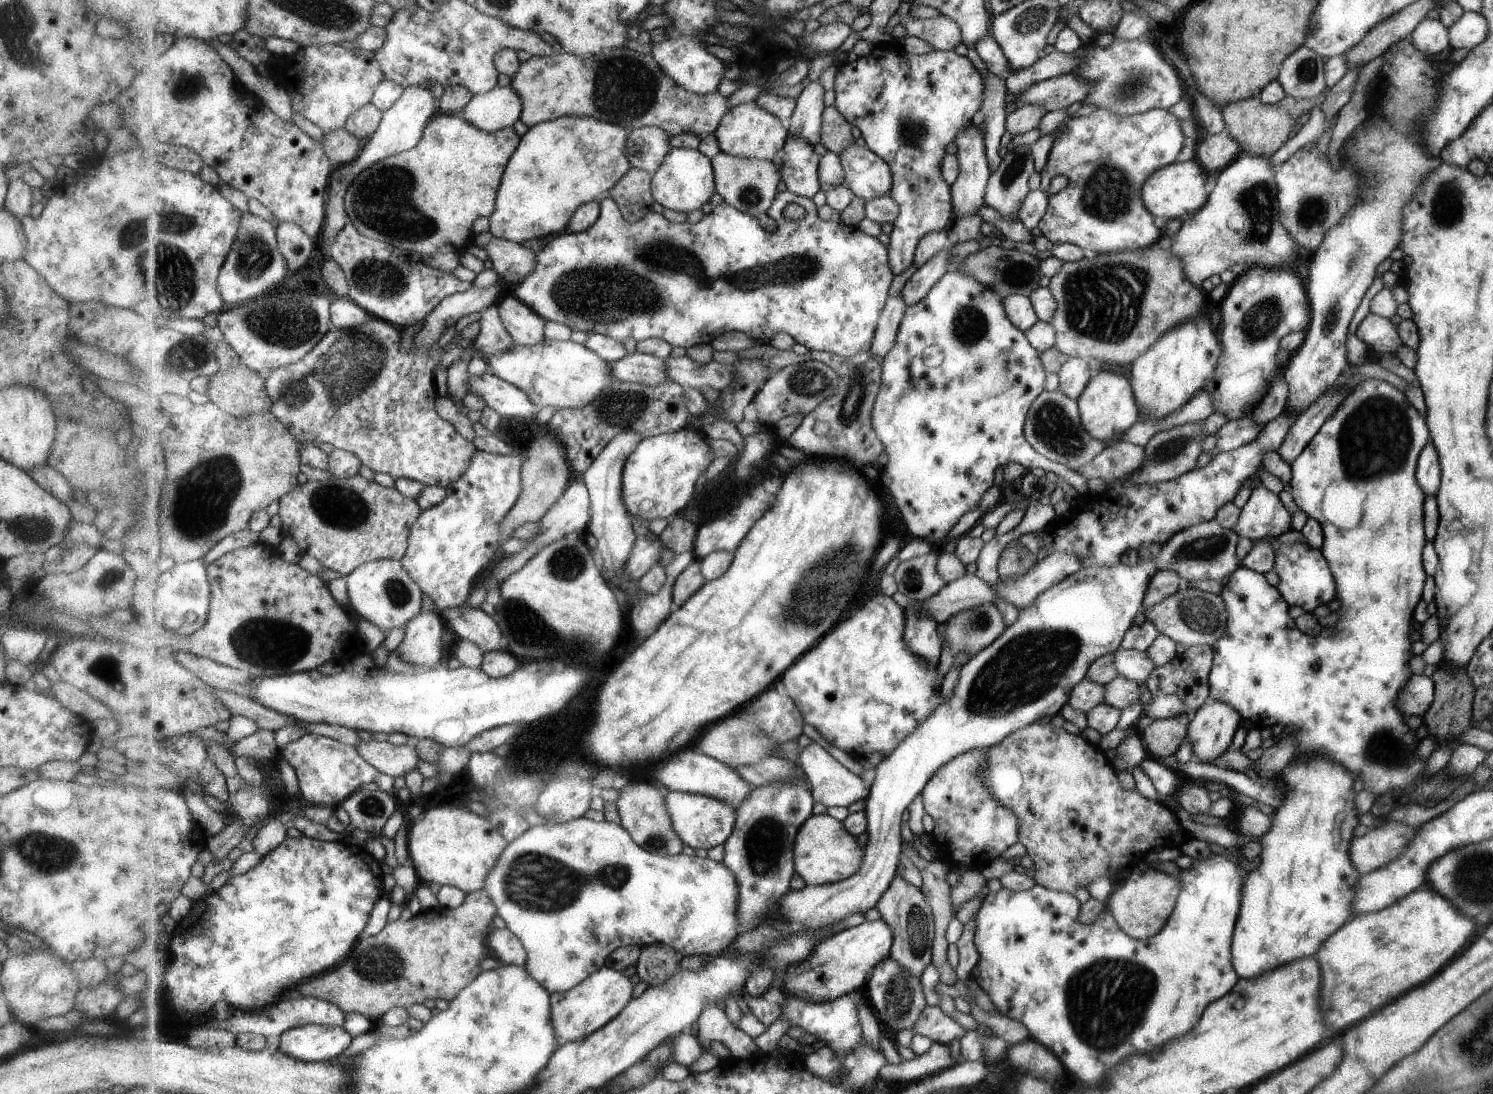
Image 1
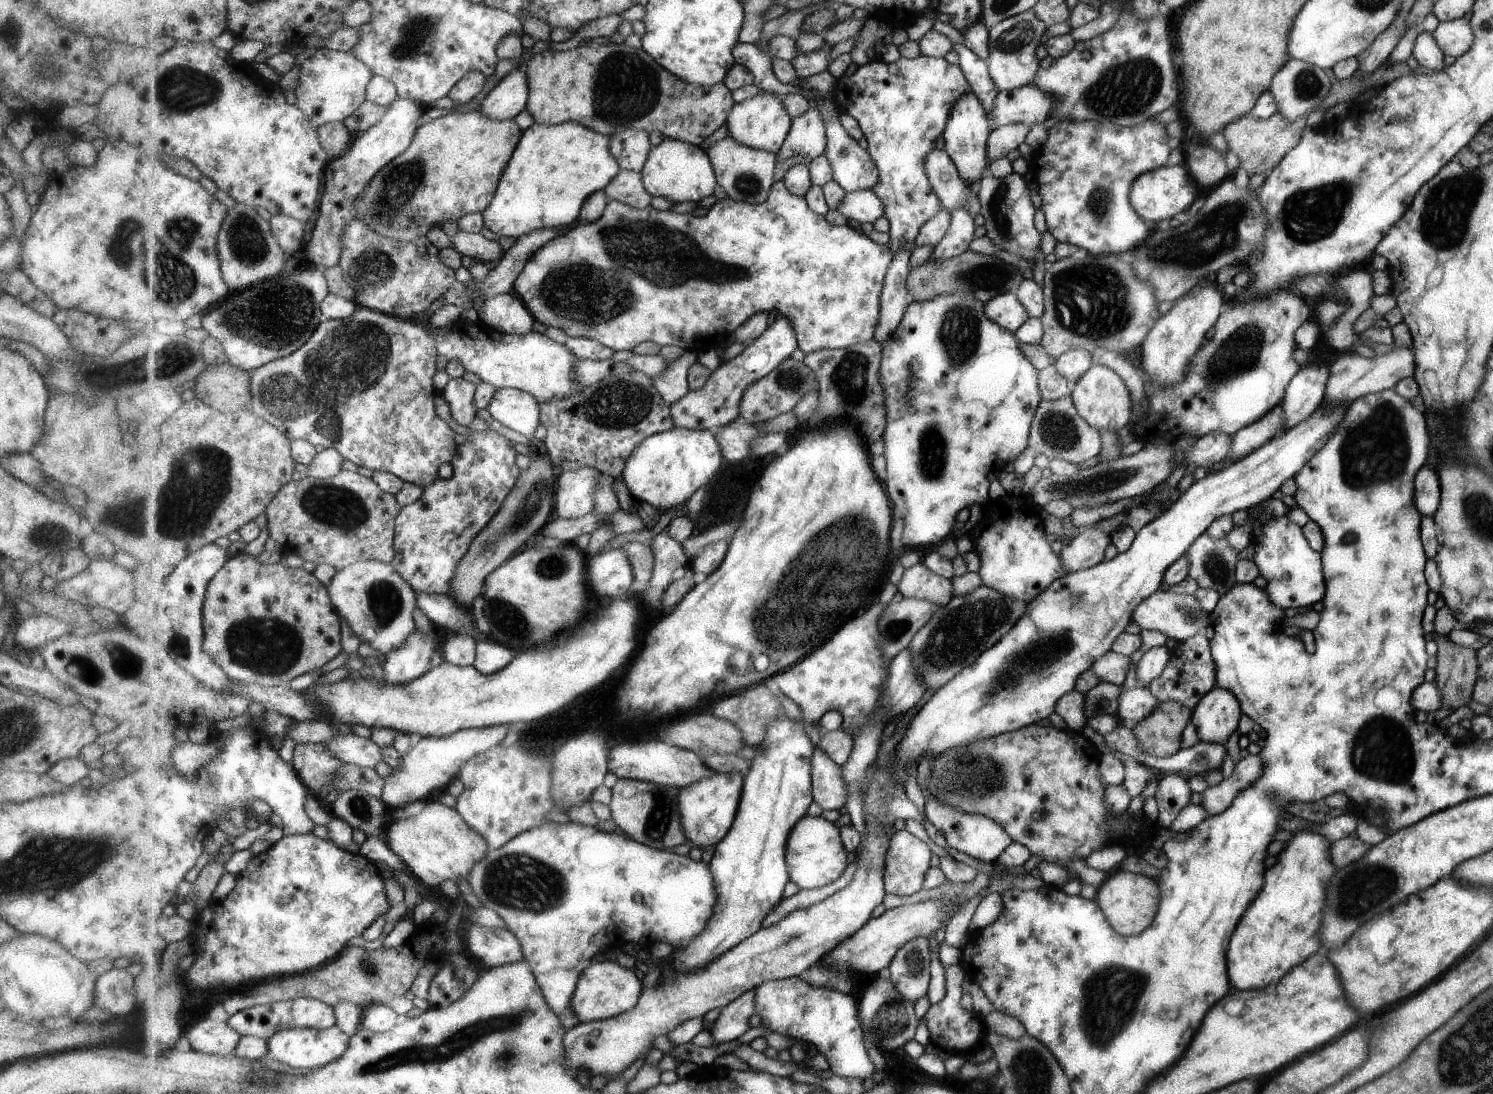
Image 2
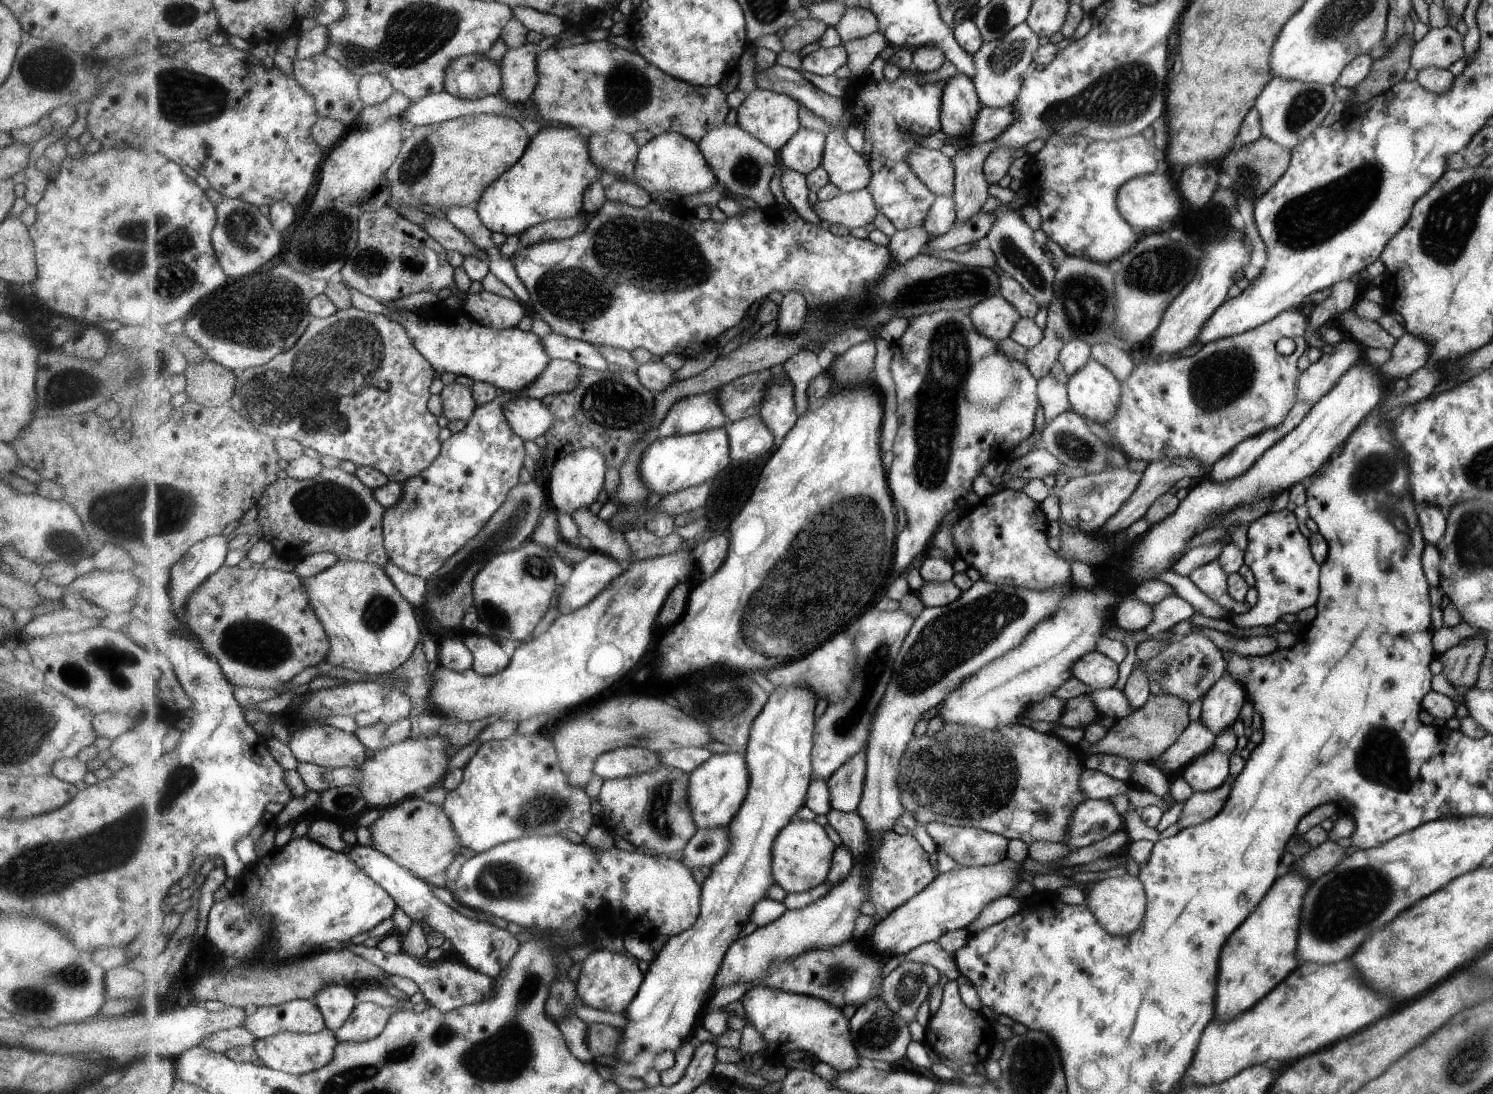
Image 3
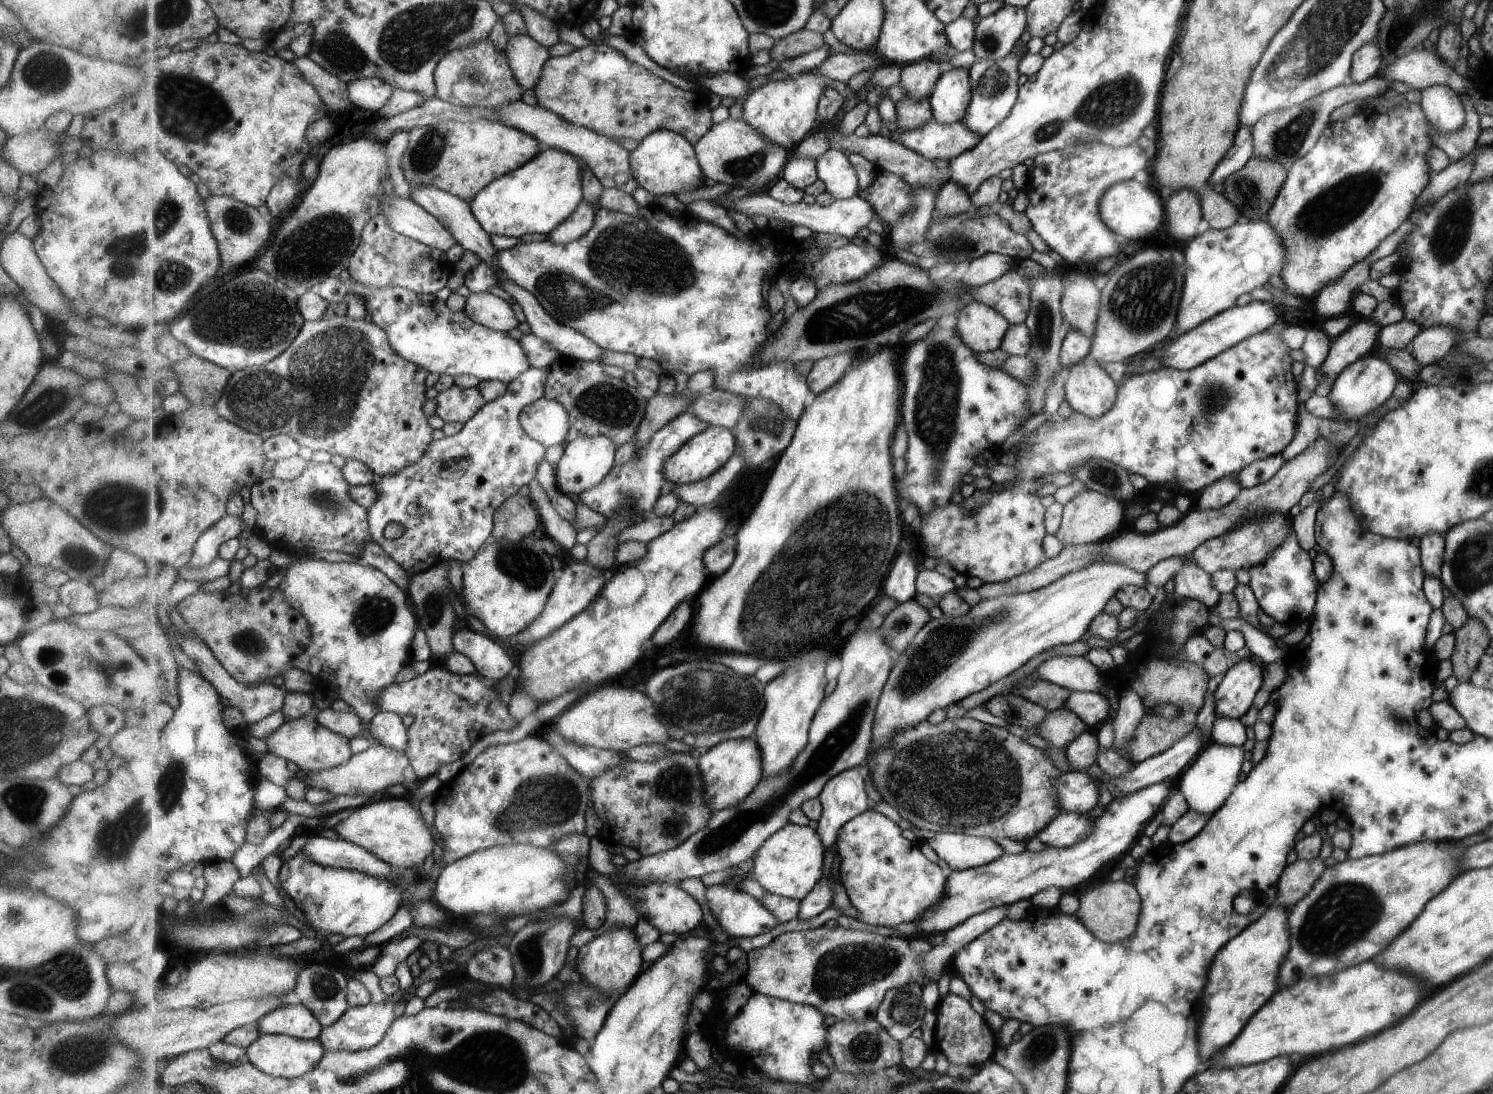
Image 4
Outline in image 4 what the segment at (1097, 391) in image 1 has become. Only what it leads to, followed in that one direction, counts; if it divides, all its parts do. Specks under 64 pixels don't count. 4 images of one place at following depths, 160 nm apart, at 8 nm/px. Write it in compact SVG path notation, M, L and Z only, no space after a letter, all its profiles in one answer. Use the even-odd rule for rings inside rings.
M1081 360L1064 372L1064 400L1073 411L1094 419L1114 406L1117 386L1101 364Z

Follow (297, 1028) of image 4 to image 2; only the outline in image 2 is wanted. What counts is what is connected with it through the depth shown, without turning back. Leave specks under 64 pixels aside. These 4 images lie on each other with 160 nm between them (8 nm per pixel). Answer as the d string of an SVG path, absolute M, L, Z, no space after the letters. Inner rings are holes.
M291 999L273 1004L254 1005L243 1009L228 1018L231 1028L239 1034L253 1035L269 1040L274 1034L282 1030L294 1028L326 1029L335 1026L337 1022L335 1007L317 999Z

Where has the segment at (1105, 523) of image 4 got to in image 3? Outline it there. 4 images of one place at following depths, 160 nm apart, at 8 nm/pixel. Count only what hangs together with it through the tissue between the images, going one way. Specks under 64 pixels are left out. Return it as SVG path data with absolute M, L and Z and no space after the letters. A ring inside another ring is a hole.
M1125 465L1121 467L1105 468L1099 474L1083 473L1077 478L1065 480L1063 486L1049 489L1048 492L1055 494L1059 500L1059 511L1061 520L1067 527L1077 530L1078 532L1095 535L1095 530L1101 528L1121 507L1123 502L1131 496L1135 490L1141 472L1133 472Z

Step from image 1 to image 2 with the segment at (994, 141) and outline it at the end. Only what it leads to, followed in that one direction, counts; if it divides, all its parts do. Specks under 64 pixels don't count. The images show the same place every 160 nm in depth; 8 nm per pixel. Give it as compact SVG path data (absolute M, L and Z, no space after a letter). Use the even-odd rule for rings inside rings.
M952 45L952 50L958 56L957 65L970 83L970 90L975 93L983 108L989 111L994 107L994 100L997 99L999 90L991 78L986 61L975 56L975 53L964 45Z

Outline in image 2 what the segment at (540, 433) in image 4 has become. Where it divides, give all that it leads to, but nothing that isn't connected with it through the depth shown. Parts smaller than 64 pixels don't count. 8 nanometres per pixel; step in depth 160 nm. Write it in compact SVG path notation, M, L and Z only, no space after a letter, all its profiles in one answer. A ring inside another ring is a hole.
M498 388L487 408L501 424L531 438L540 421L540 402L530 392Z

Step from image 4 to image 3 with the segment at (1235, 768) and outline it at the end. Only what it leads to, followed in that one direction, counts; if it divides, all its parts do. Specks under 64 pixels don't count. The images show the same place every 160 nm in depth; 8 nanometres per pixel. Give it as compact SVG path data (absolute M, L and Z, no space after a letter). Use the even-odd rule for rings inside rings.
M1212 747L1207 753L1197 756L1180 771L1193 792L1211 792L1217 790L1229 778L1230 754L1219 752Z

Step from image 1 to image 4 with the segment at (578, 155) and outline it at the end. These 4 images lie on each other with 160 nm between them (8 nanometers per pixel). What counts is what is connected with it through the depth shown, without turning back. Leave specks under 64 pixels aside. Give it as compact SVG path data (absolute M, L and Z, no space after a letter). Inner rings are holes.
M545 148L517 170L508 172L490 182L471 201L473 214L482 227L491 234L513 236L545 234L558 227L577 210L584 199L584 168L574 154L558 148Z

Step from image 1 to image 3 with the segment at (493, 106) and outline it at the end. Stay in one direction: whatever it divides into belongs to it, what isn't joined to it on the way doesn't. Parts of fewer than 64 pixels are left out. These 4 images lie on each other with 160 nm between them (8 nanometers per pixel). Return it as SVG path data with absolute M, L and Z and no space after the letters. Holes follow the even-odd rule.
M527 42L519 48L508 48L502 58L503 92L507 100L515 104L532 102L539 83L539 56L543 50L539 44Z

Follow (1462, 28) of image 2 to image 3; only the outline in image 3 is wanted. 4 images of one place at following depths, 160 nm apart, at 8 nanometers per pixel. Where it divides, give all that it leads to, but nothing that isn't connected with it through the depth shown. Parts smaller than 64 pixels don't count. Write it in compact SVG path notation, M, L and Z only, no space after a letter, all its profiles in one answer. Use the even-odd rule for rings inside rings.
M1452 26L1430 28L1419 42L1414 43L1410 54L1410 66L1418 72L1433 66L1441 70L1464 57L1463 36Z

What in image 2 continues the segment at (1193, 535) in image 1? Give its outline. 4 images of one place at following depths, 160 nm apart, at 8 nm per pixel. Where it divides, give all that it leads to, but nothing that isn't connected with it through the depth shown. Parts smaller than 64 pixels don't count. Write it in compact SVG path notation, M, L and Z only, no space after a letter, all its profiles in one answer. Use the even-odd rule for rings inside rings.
M1203 531L1184 555L1190 562L1188 576L1199 588L1211 588L1221 596L1236 582L1234 570L1238 557L1226 537L1214 539Z

